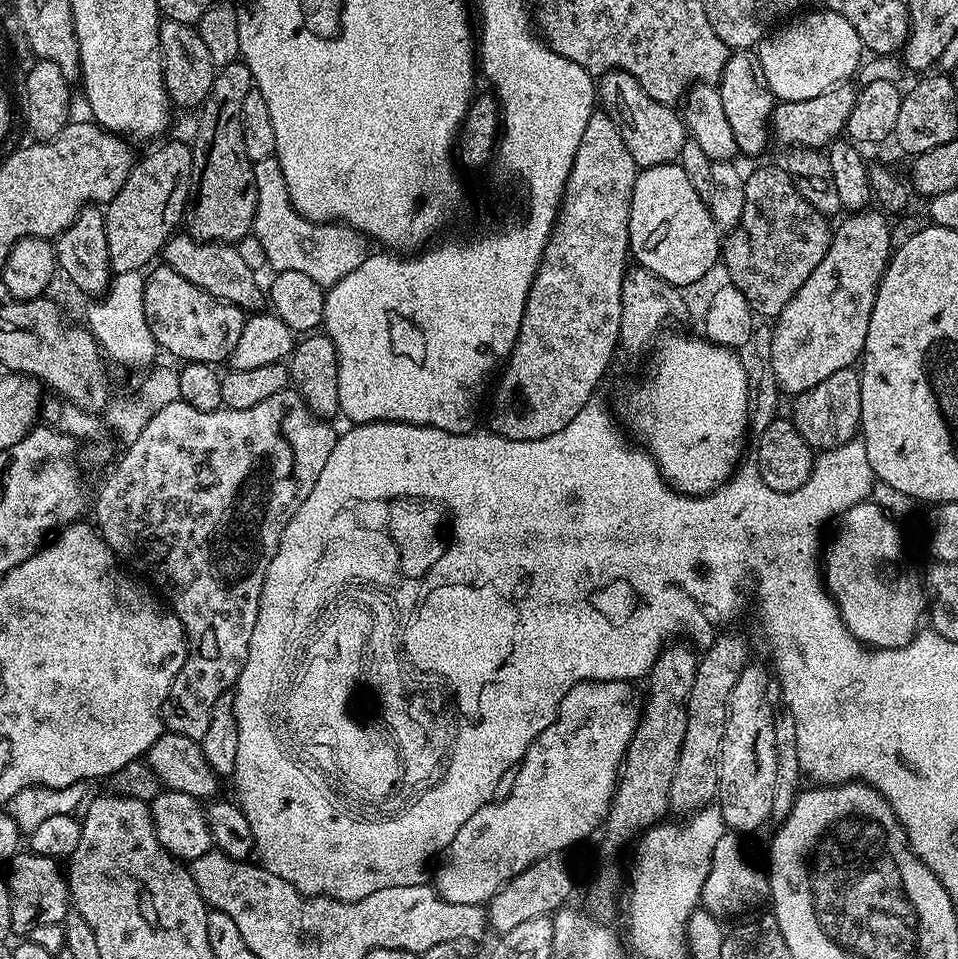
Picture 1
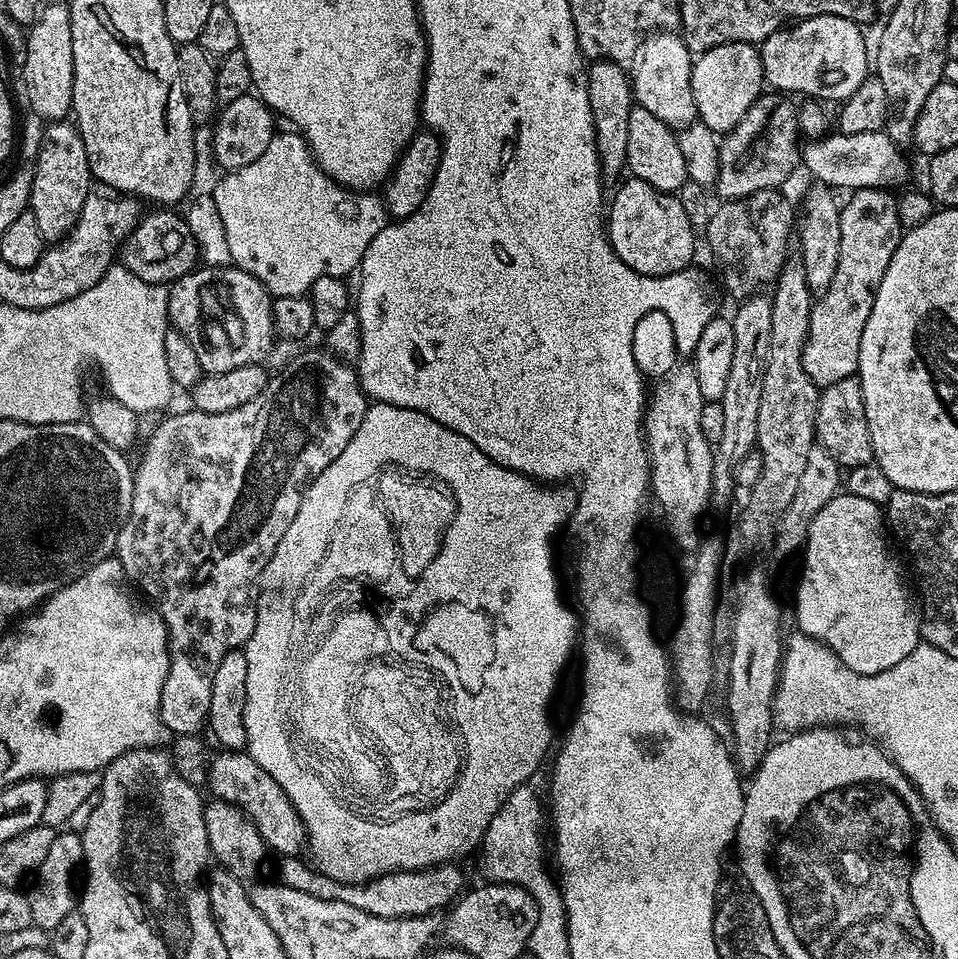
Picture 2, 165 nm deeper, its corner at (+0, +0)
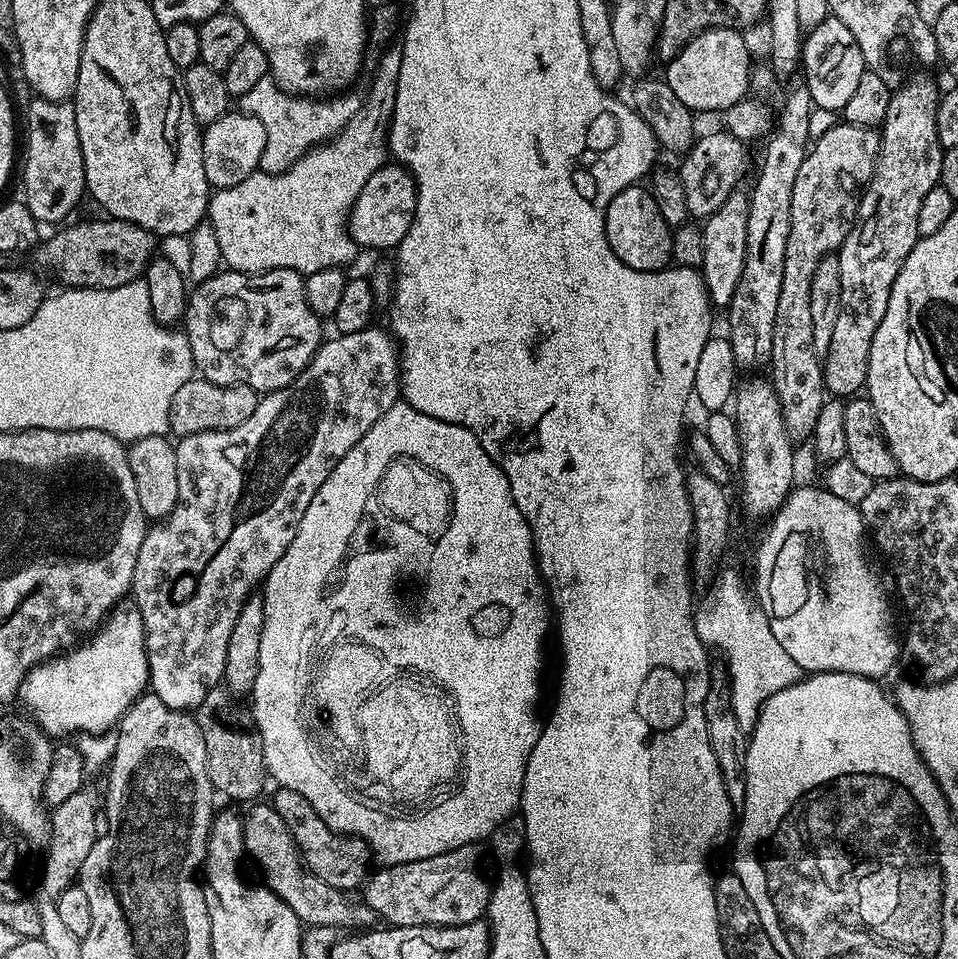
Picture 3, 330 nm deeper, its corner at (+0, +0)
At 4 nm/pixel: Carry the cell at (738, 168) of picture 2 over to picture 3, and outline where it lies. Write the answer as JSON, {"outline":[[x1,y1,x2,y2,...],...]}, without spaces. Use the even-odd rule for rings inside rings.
{"outline":[[725,130,708,132,697,139,687,152,683,153,684,160,678,167,678,175,685,190,688,215,692,218,707,218,713,216,726,202,731,192,737,191,740,179,748,172,748,148,745,141,731,135]]}

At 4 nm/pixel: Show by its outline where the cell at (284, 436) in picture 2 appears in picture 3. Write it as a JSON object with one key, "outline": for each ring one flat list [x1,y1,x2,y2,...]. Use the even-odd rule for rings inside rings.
{"outline":[[377,326,363,328,360,332,346,332,333,335,333,340,325,339,320,345,320,349,312,356,310,363,297,374,284,388,279,388,273,392,266,392,260,396,258,406,246,422,242,422,233,428,226,430,210,430,209,432,199,432,189,436,181,436,175,441,176,457,178,458,178,500,174,510,169,515,149,527,144,535,142,550,138,550,138,562,134,566,134,578,130,589,131,599,142,614,142,626,144,627,144,645,148,655,148,683,151,695,162,698,166,706,174,710,182,710,191,713,197,709,199,704,206,698,206,694,217,687,223,681,224,667,226,666,226,646,230,646,230,630,238,622,238,610,253,595,252,588,261,583,264,577,286,554,286,546,294,542,294,534,298,530,298,522,302,522,302,514,306,514,306,506,310,506,310,498,326,482,330,470,338,466,338,462,343,458,356,443,363,438,366,430,378,422,378,418,390,406,401,399,400,395,400,358,398,355,398,345,387,331,384,332]]}

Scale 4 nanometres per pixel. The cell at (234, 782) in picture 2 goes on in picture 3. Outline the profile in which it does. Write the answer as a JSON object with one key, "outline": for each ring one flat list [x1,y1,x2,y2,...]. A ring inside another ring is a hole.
{"outline":[[277,787,275,791,270,797,272,809,278,814,278,818,282,818,282,822,286,822,286,830,290,830,305,866,318,878,322,878,322,882,334,886,334,890,352,894,357,887,357,891,367,881,374,864,368,843,360,836,344,836,330,830,330,826,326,826,326,822,318,818,314,806,310,806,310,802,306,802,306,798,298,794,298,790]]}

